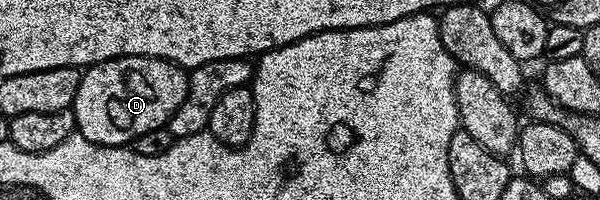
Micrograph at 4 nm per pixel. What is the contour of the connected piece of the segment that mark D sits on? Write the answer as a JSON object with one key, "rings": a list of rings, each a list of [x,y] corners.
{"rings":[[[117,57],[89,66],[82,74],[72,106],[76,132],[97,145],[129,146],[137,137],[144,135],[144,131],[165,126],[176,107],[184,103],[187,76],[187,70],[181,65],[174,65],[159,57]]]}

